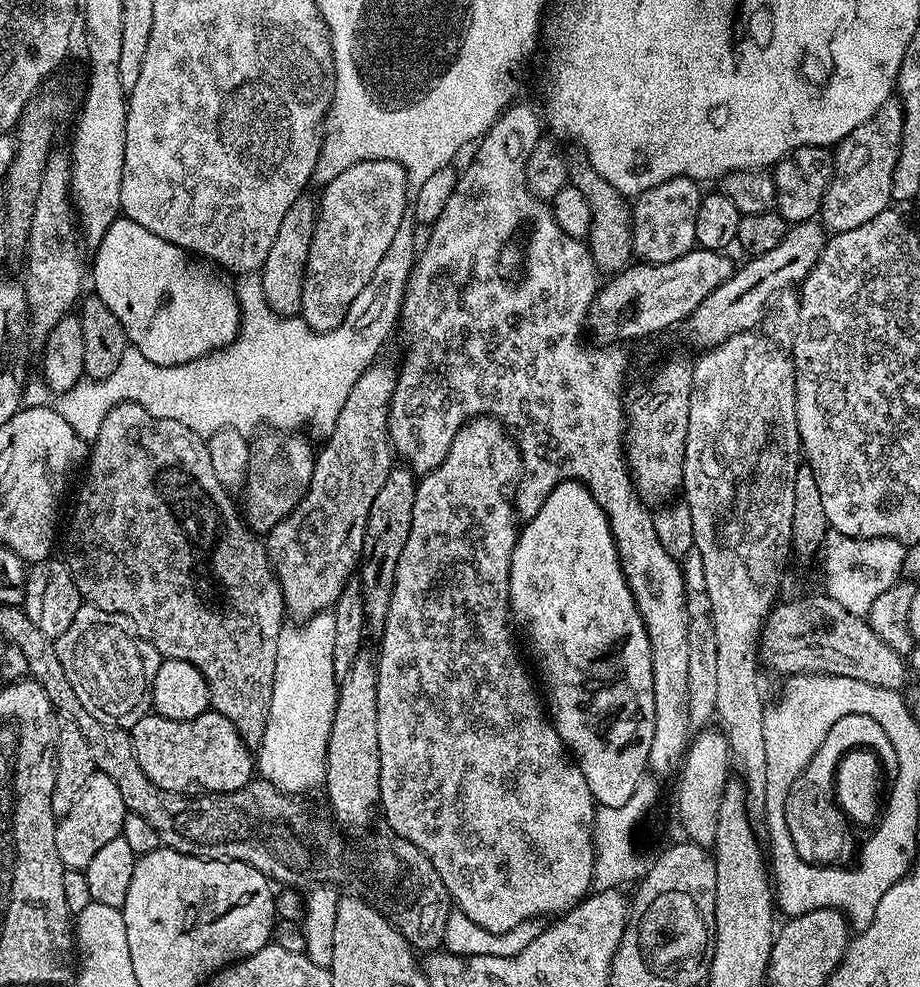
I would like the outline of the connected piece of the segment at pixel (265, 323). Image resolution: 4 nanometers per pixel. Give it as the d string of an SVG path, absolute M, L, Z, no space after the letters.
M401 226L398 234L394 234L394 239L390 241L390 250L386 250L386 254L382 254L382 262L378 262L378 270L374 270L374 278L370 278L370 282L366 282L366 286L362 289L362 294L358 294L358 298L354 298L354 302L350 306L350 310L342 323L329 332L315 332L300 316L278 315L266 302L259 275L257 273L241 275L234 286L236 297L240 303L240 335L237 336L233 344L228 345L227 348L208 353L203 360L192 360L189 364L179 364L178 366L158 366L144 357L137 348L129 346L122 354L122 362L118 362L118 370L114 370L114 374L110 374L110 378L106 378L105 380L89 380L85 378L81 380L78 386L74 386L68 392L59 393L57 400L60 401L55 401L54 407L57 412L62 414L62 418L66 418L66 422L70 422L70 426L74 428L85 442L91 442L96 439L102 418L106 418L109 410L119 404L137 404L138 406L142 406L142 410L154 414L154 418L170 418L174 422L182 422L182 426L190 426L190 430L194 430L205 438L213 436L218 430L222 430L223 428L233 428L245 434L252 434L252 431L259 424L272 424L268 426L276 430L300 430L300 427L309 428L314 435L320 436L319 438L327 438L336 428L338 414L342 414L342 406L346 406L346 398L350 398L350 390L354 390L354 382L358 382L360 375L379 357L376 355L379 354L380 347L387 342L388 335L392 332L392 327L395 324L397 327L398 321L401 319L402 309L404 307L404 291L408 285L412 267L416 264L417 255L418 240L416 244L415 234L408 229L408 226Z

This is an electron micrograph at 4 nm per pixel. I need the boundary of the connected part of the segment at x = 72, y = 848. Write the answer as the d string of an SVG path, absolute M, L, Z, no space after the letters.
M92 776L90 782L86 782L82 794L78 794L78 802L70 806L70 814L59 817L56 826L54 846L65 869L88 868L90 858L94 858L94 854L98 854L98 850L102 850L106 842L120 836L125 815L126 809L122 802L122 794L118 794L118 786L114 786L114 782L105 776Z

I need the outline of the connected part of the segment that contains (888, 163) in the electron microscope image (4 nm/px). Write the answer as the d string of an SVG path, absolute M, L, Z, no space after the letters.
M899 99L882 102L878 110L858 130L854 130L845 140L835 145L832 165L834 174L818 217L829 233L854 230L854 226L863 226L878 214L886 211L893 203L892 179L894 166L900 149L900 135L904 125L904 108Z

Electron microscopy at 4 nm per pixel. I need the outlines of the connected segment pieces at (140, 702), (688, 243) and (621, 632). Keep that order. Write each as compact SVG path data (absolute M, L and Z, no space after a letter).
M81 603L66 634L55 637L54 643L58 662L62 662L70 686L74 686L74 694L78 694L78 702L86 706L90 718L98 718L107 728L131 730L153 711L152 683L162 657L151 642L138 634L128 616Z
M679 176L654 186L631 201L632 251L645 264L674 262L682 254L697 247L694 221L698 219L698 206L702 195L701 185L695 180Z
M563 480L542 502L542 510L534 514L527 521L528 524L519 529L514 546L514 554L510 562L510 606L515 617L514 624L517 629L524 631L524 640L536 659L536 668L540 671L539 683L544 683L543 691L546 693L546 704L550 709L550 719L556 729L565 749L574 757L574 762L582 770L586 778L586 786L590 786L593 801L604 807L623 806L630 799L634 788L640 779L646 776L648 768L648 755L650 742L654 742L654 674L652 673L652 655L648 632L640 612L636 609L636 599L628 588L624 571L620 568L620 555L616 552L616 543L612 537L612 528L608 524L606 514L598 502L594 502L592 491L579 480Z

